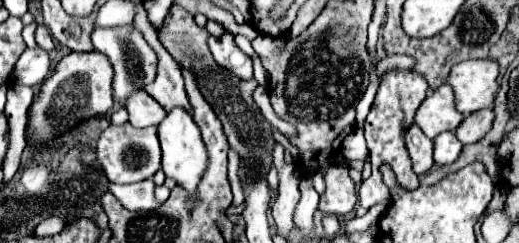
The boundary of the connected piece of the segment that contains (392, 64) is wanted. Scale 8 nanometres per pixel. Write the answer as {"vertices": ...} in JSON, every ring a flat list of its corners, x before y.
{"vertices":[[391,54,391,56,385,56,383,60,379,60,377,64,377,78,381,80,381,76,389,70,407,70,413,66,413,58,409,56,401,56,401,54]]}

